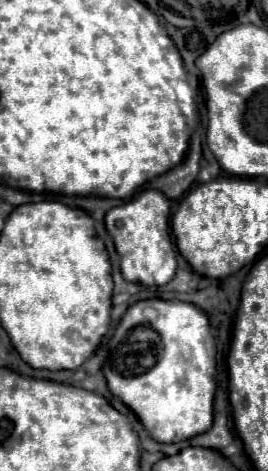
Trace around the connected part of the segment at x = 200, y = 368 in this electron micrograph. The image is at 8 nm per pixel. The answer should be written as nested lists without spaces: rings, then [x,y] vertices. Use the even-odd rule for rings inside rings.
[[[150,299],[150,301],[138,301],[128,307],[124,313],[120,325],[116,329],[125,329],[125,337],[134,327],[144,326],[154,329],[162,339],[162,353],[156,359],[156,363],[150,369],[144,369],[142,373],[120,373],[114,365],[104,365],[104,375],[108,381],[108,389],[114,397],[122,399],[138,419],[142,421],[144,429],[152,435],[152,439],[160,443],[180,443],[186,439],[192,439],[200,433],[206,433],[213,423],[213,403],[216,391],[215,356],[216,345],[211,325],[206,313],[198,309],[192,303],[184,301],[162,301],[162,299]]]

